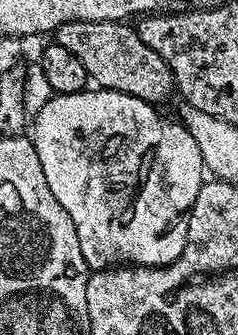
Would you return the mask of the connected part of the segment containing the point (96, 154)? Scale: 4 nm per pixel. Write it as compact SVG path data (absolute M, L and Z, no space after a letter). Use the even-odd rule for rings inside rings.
M88 87L83 90L82 93L57 93L50 97L47 103L33 116L33 124L29 129L29 136L31 141L35 144L35 150L37 151L37 159L41 159L41 171L45 171L45 183L49 183L49 191L53 191L53 196L56 197L57 203L61 203L61 207L65 207L65 211L69 211L69 219L73 219L73 227L77 227L77 239L81 239L81 255L85 255L85 263L88 270L98 271L101 269L110 269L112 267L119 267L126 263L128 266L133 265L168 265L173 263L181 255L181 251L185 247L187 242L187 218L186 214L191 212L191 204L197 199L197 191L201 191L203 182L205 180L205 168L201 155L201 151L198 150L197 143L194 142L193 135L190 131L180 123L178 120L172 119L170 121L167 117L162 117L158 113L156 106L150 101L142 101L137 99L133 95L125 95L124 93L118 93L112 89L100 89L98 87Z

